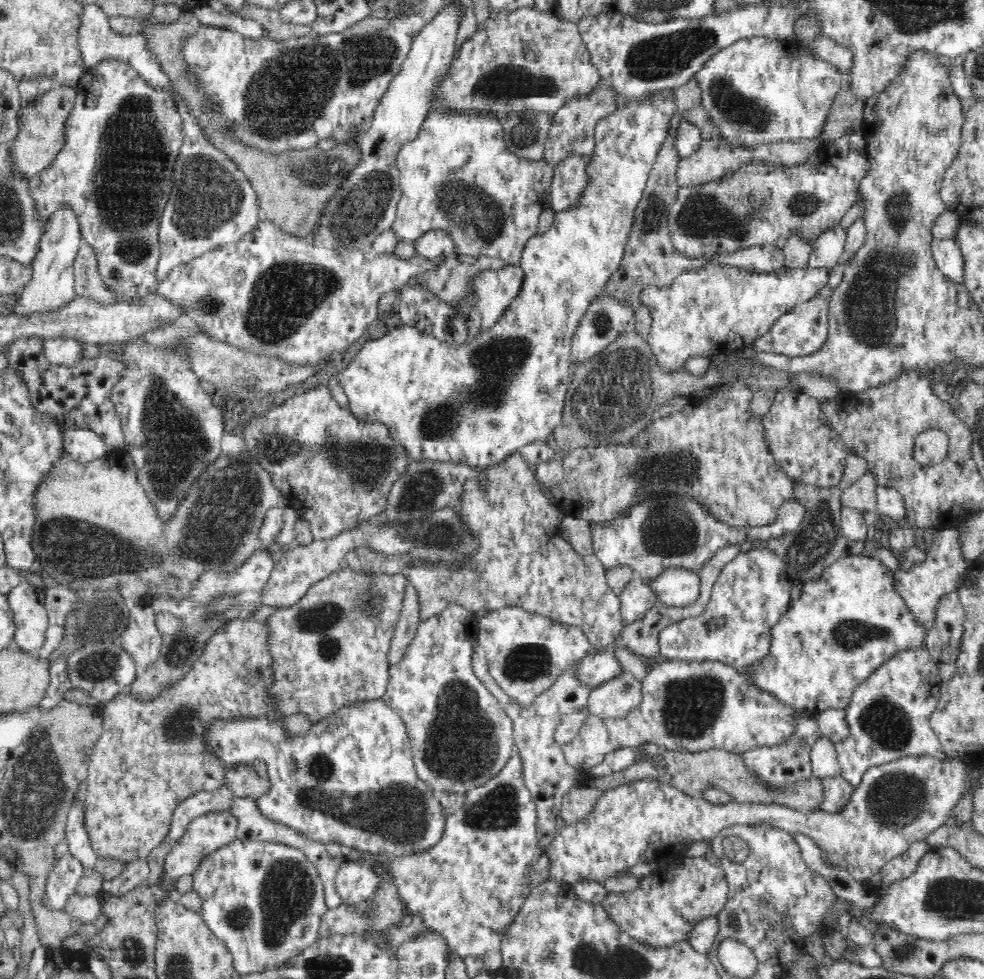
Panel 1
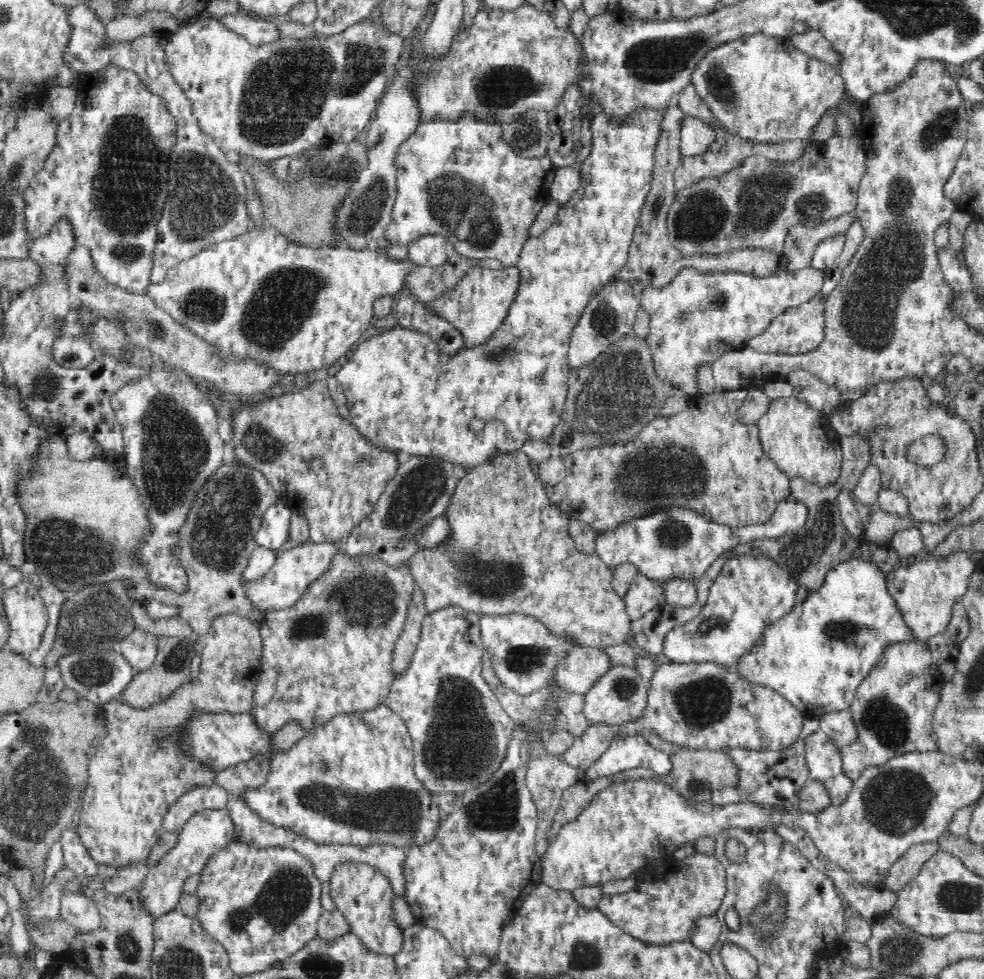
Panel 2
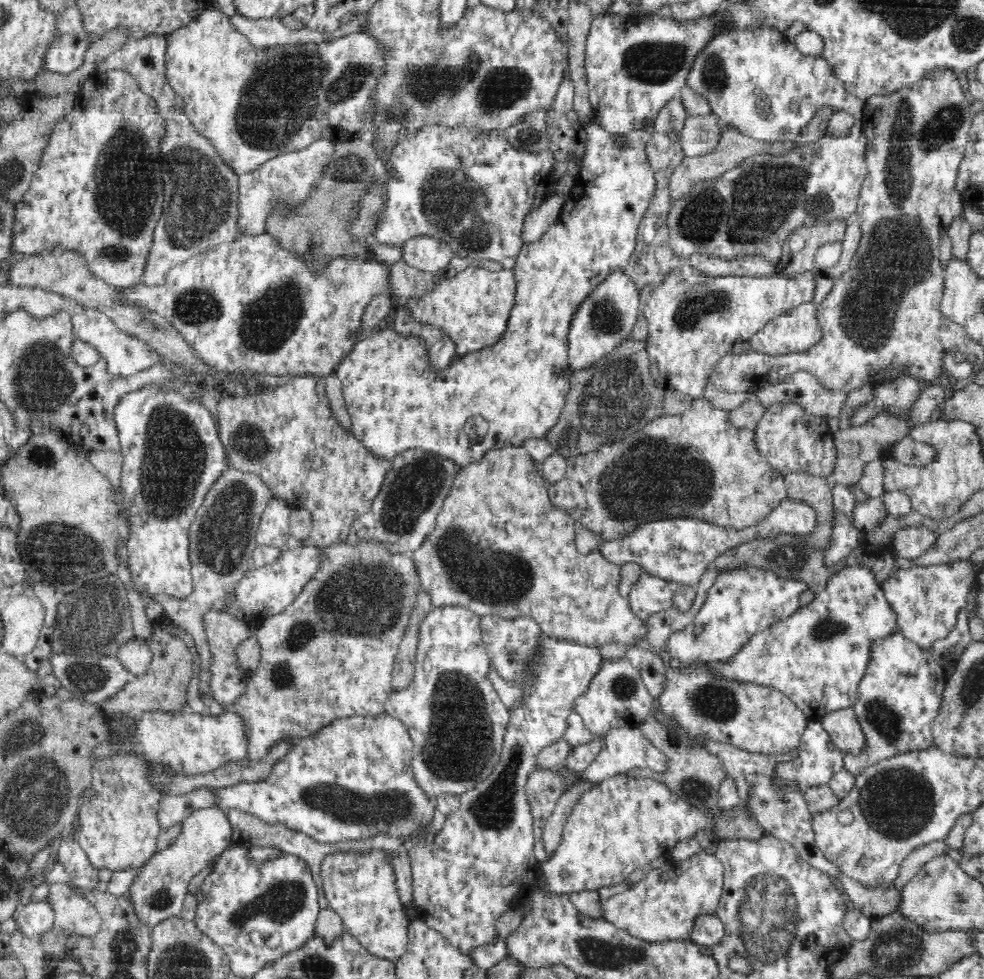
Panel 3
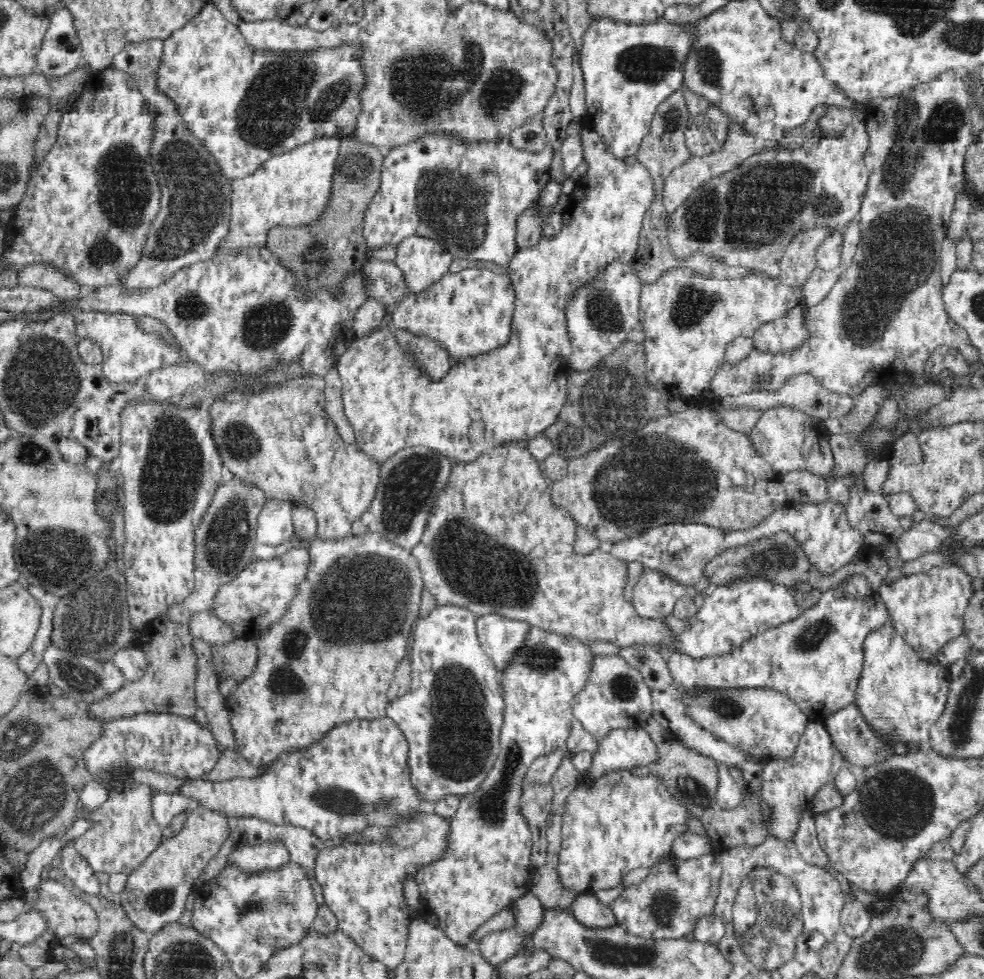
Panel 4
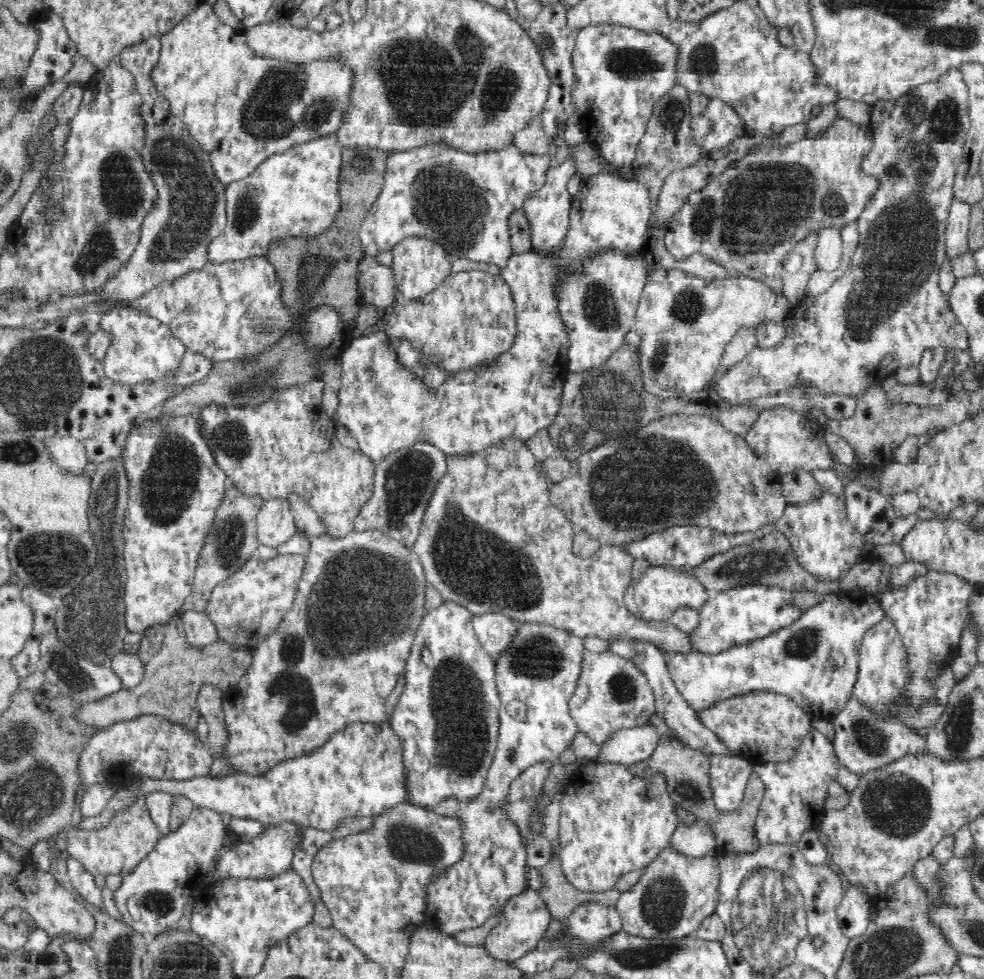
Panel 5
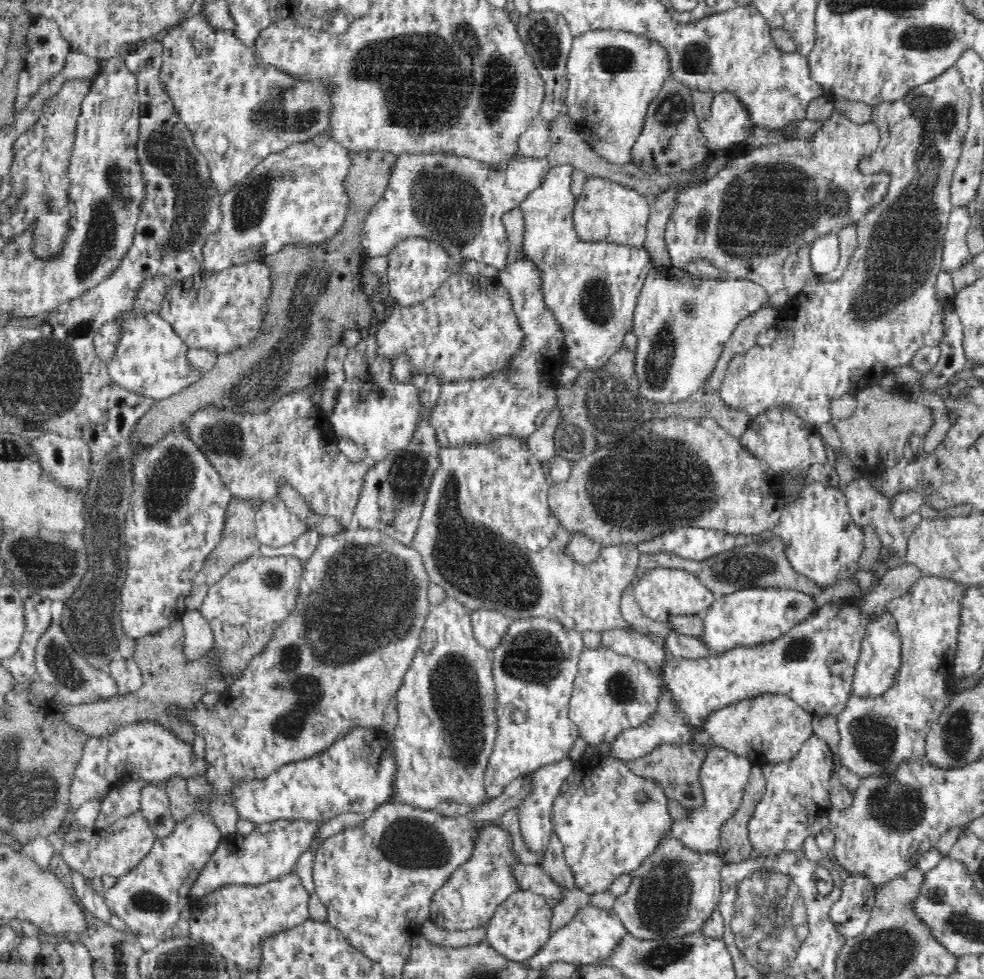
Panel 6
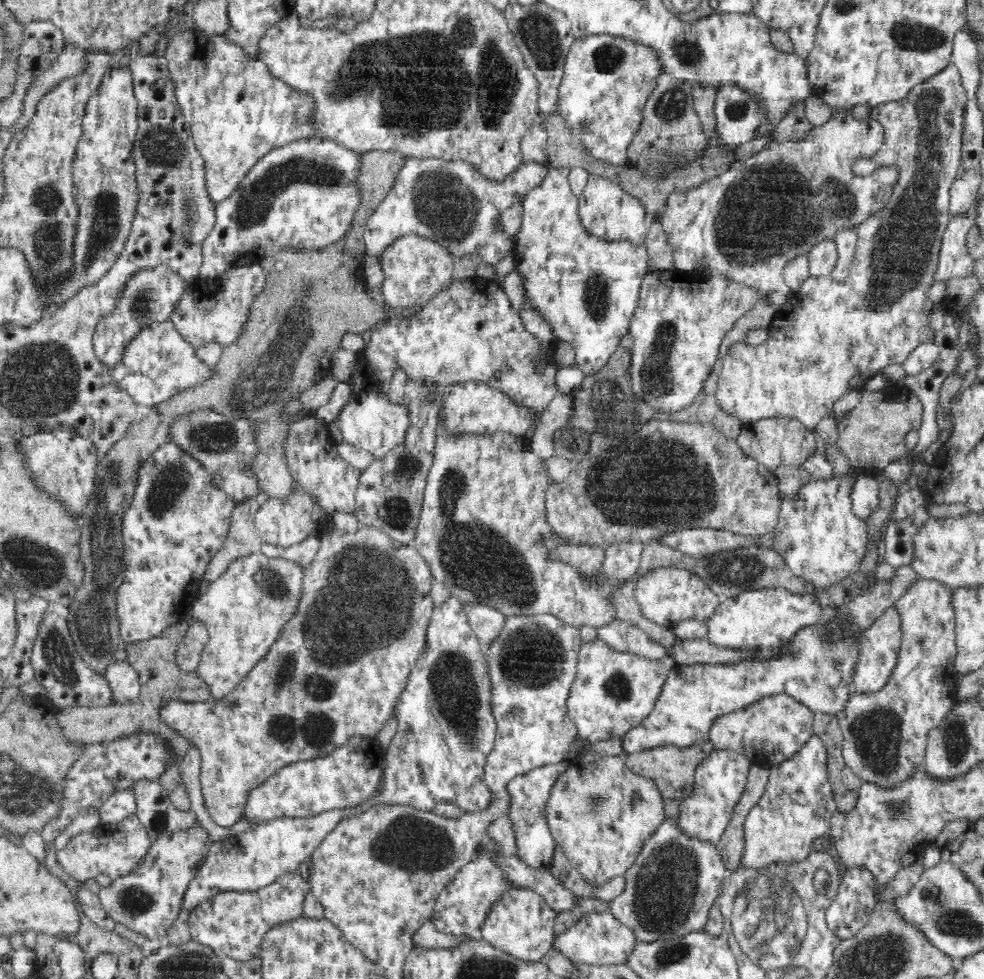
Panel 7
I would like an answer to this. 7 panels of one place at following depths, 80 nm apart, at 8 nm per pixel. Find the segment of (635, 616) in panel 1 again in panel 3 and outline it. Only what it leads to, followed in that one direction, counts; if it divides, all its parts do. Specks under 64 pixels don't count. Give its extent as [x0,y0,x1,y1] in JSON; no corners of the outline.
[628,572,683,620]

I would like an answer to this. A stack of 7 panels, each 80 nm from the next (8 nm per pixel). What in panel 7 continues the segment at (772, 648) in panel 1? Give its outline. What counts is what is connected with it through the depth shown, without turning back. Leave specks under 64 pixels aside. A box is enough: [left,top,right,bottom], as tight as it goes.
[622,621,860,754]

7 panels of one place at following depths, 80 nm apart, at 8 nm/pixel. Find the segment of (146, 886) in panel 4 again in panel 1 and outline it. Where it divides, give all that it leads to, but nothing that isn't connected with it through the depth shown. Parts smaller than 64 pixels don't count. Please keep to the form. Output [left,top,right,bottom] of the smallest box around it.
[152,810,237,904]

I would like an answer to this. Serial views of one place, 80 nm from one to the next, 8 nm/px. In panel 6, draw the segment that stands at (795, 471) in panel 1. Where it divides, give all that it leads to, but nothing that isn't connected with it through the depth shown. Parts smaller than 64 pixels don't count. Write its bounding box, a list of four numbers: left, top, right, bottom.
[739,408,827,474]

